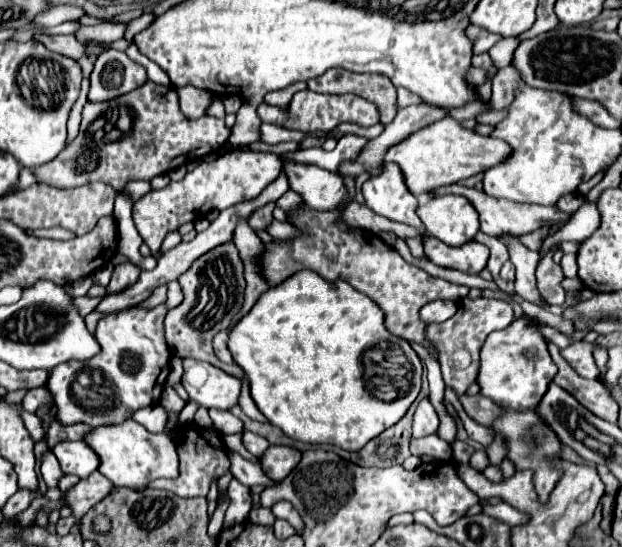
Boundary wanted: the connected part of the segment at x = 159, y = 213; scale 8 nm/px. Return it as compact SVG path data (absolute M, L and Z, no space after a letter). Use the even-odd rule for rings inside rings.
M228 150L212 162L200 162L192 172L180 182L170 182L162 190L152 190L140 198L132 208L132 220L138 234L148 244L152 254L160 250L164 236L184 222L196 222L213 209L224 210L246 200L254 200L260 192L274 182L282 172L282 160L272 152L248 152L248 150Z

